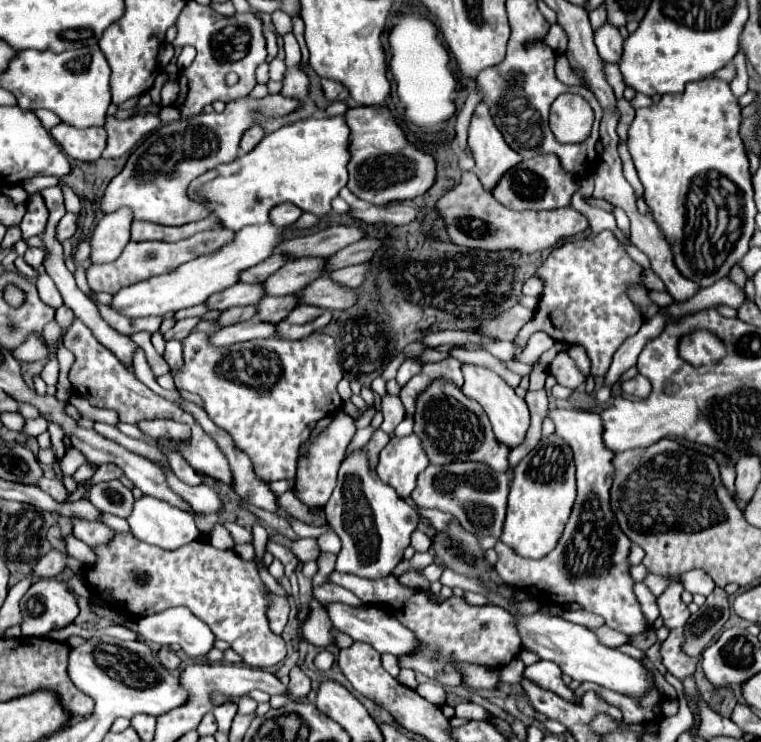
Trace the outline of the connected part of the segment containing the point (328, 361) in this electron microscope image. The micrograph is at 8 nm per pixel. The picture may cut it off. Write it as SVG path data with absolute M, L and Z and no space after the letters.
M191 332L185 338L183 366L173 372L175 386L179 390L199 394L205 400L205 412L209 418L233 436L237 448L249 454L257 476L267 482L295 476L299 446L309 438L309 424L325 416L333 416L343 404L337 394L337 382L341 378L343 372L337 362L335 340L327 334L311 334L297 342L249 340L217 348L209 344L209 336L205 332Z

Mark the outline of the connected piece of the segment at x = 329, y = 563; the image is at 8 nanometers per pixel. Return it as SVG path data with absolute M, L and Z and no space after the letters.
M321 552L320 557L317 559L318 571L313 577L312 585L313 588L320 586L335 570L335 563L337 557L333 553Z

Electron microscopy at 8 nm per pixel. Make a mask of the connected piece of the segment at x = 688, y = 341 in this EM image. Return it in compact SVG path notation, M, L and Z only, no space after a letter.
M705 330L687 334L681 338L679 344L679 356L687 362L691 362L693 366L701 366L705 362L717 362L725 356L725 346L721 344L721 340Z

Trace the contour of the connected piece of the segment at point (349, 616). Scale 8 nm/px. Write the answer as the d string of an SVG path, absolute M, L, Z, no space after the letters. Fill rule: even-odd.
M333 602L333 606L327 606L327 612L329 612L333 626L339 632L349 634L357 642L371 644L381 654L389 652L389 654L401 656L401 654L409 654L411 650L417 648L413 632L407 630L405 626L401 626L401 622L397 622L387 610L381 610L379 606L345 606L343 602Z

